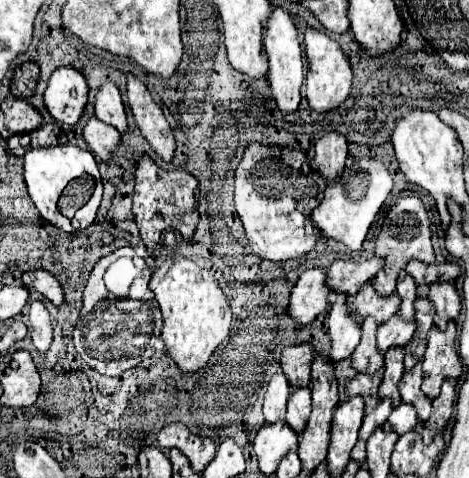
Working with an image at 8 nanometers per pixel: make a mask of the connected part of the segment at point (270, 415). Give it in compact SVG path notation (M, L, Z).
M276 372L264 394L264 416L266 416L268 424L284 420L288 394L290 394L290 384L288 384L284 372Z

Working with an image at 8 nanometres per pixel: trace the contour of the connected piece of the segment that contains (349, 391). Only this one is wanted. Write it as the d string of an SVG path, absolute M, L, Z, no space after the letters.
M378 370L374 374L356 374L346 386L346 398L362 396L364 404L366 404L366 414L370 414L378 404L376 390L378 390L380 382L382 382L382 370Z

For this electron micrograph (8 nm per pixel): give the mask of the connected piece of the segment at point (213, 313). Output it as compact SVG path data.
M176 250L170 256L166 274L152 274L150 290L154 292L164 316L164 328L160 338L164 342L166 354L182 372L198 372L208 364L214 350L228 338L232 322L228 298L208 270L202 270L192 260L182 258Z

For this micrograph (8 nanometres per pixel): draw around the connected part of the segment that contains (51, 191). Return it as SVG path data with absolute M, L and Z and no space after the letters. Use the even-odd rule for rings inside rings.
M70 144L36 148L36 150L26 152L26 156L24 156L24 178L26 178L26 186L28 186L28 194L30 194L32 202L36 204L36 208L38 208L38 212L44 220L58 226L64 232L78 232L78 230L88 228L96 218L96 212L98 212L98 206L100 206L98 200L102 200L102 198L88 200L78 210L78 214L74 218L66 218L66 216L60 214L60 210L56 208L56 202L58 202L62 190L68 186L68 182L72 182L74 178L80 178L82 174L88 174L96 182L100 182L100 172L98 172L98 164L96 164L94 156L88 150L82 150L82 148L76 148L76 146L70 146Z

